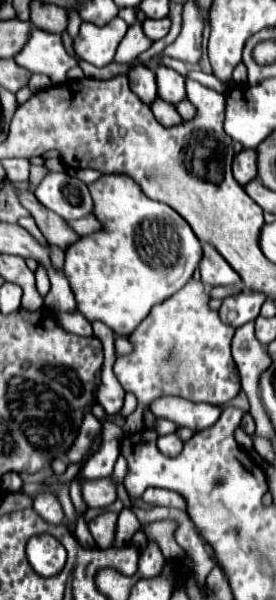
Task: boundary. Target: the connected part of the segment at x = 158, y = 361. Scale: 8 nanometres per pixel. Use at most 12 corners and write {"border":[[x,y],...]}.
{"border":[[190,281],[128,337],[114,375],[144,427],[160,397],[226,405],[234,327]]}

